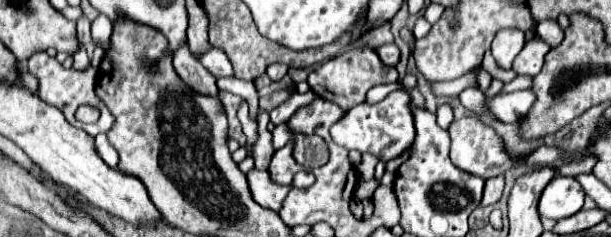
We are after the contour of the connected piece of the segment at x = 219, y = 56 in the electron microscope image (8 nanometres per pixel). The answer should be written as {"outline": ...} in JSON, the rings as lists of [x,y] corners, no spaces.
{"outline":[[[211,49],[211,51],[207,51],[199,61],[201,61],[215,77],[233,75],[233,67],[231,67],[225,51],[221,51],[221,49]]]}

